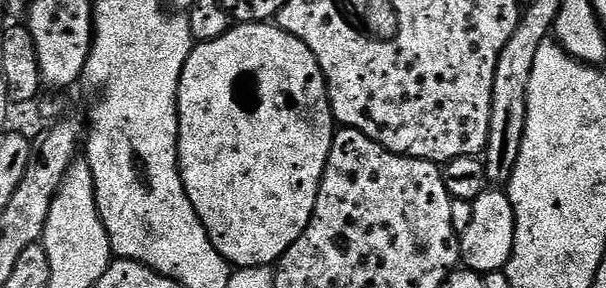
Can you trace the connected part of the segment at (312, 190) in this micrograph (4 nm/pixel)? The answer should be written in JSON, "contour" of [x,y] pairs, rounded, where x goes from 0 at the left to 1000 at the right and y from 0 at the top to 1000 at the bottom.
{"contour":[[[447,76],[389,80],[371,118],[365,118],[365,132],[337,153],[323,149],[312,188],[312,215],[305,215],[305,243],[295,288],[295,601],[305,646],[305,674],[312,674],[318,729],[325,729],[325,757],[332,757],[351,854],[358,854],[358,882],[371,892],[376,917],[389,934],[452,924],[470,882],[470,868],[477,868],[477,854],[483,854],[483,840],[497,826],[503,785],[510,785],[517,757],[536,563],[543,549],[554,455],[553,403],[546,392],[540,288],[530,229],[523,201],[517,201],[517,174],[510,174],[510,160],[503,160],[503,146],[497,146],[483,118],[464,104]]]}

